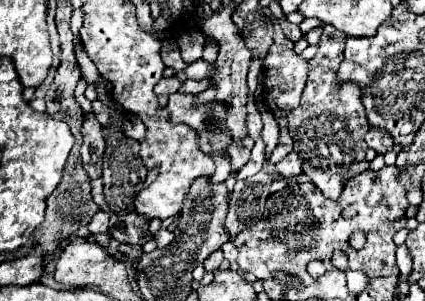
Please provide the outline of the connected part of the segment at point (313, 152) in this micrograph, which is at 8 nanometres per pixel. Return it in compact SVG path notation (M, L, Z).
M323 25L323 35L319 41L317 55L309 61L309 79L303 89L303 97L299 107L291 109L287 113L287 129L293 139L293 151L303 161L303 173L323 191L327 199L337 199L341 195L341 187L347 183L347 179L361 173L361 161L365 161L365 133L369 129L369 121L365 117L365 107L361 103L361 87L357 83L337 83L337 71L343 59L343 47L345 47L347 35L331 25Z

